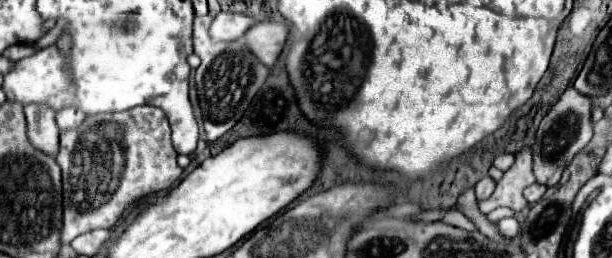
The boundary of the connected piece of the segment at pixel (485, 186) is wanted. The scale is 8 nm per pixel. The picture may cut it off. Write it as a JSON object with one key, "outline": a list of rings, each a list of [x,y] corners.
{"outline":[[[484,176],[484,178],[474,186],[474,188],[476,188],[476,198],[478,198],[478,200],[490,198],[492,192],[494,192],[494,186],[496,186],[496,182],[494,182],[490,176]]]}

